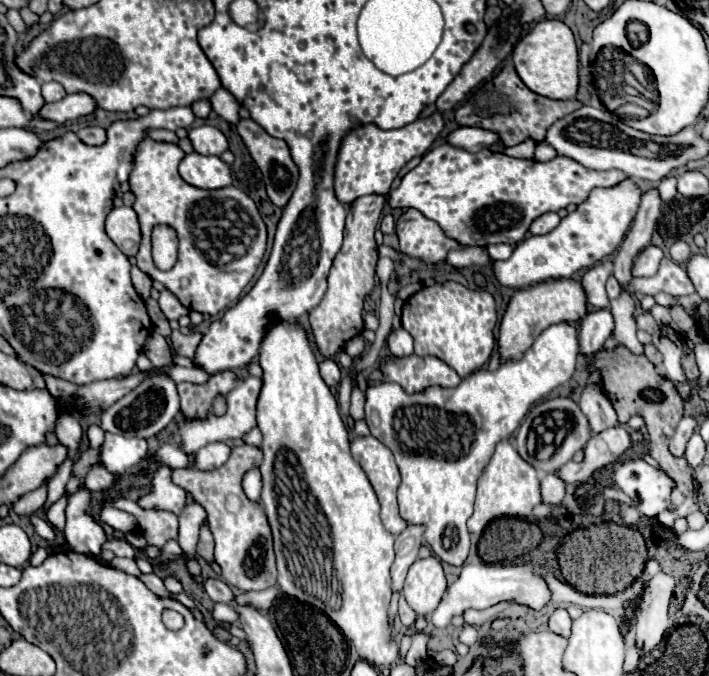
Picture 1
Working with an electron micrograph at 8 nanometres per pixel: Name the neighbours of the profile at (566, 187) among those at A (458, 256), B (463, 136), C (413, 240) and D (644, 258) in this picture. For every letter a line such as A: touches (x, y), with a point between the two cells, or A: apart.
A: touches (474, 246)
B: touches (466, 150)
C: touches (436, 222)
D: apart

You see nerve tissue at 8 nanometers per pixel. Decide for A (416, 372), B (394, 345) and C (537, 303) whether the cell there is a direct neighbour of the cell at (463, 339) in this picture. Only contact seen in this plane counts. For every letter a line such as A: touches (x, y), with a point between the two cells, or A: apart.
A: touches (441, 361)
B: touches (411, 337)
C: touches (495, 331)

